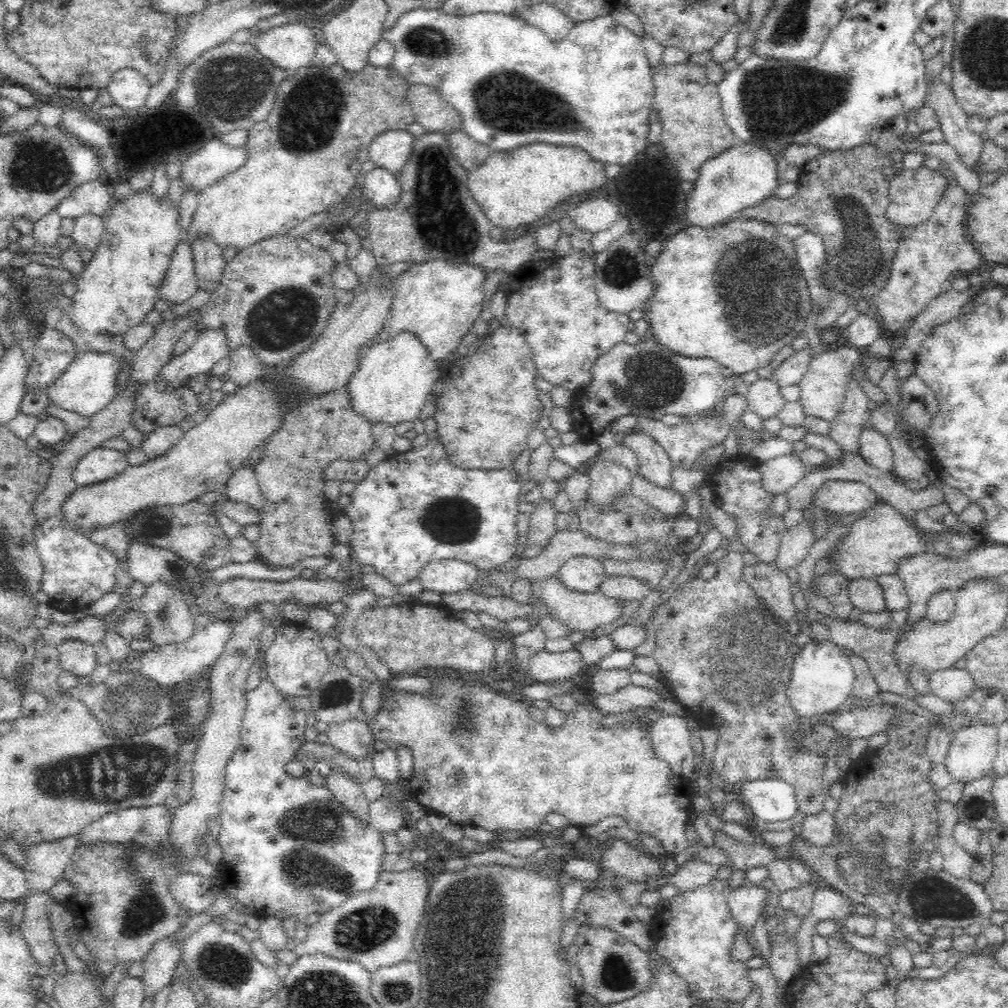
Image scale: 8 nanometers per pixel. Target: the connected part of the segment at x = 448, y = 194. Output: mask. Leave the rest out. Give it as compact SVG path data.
M427 132L414 138L410 158L406 161L404 168L398 173L400 183L400 198L396 206L392 208L376 208L368 206L366 212L367 240L371 248L369 254L375 258L375 262L381 266L393 265L395 263L407 262L412 265L422 264L426 260L434 258L445 258L453 262L473 262L483 266L487 276L496 270L502 270L506 278L512 273L518 274L523 268L532 262L532 256L538 252L538 246L533 242L533 236L526 231L520 236L512 236L512 242L498 242L488 234L488 217L478 210L480 205L472 198L467 189L468 170L458 164L455 156L451 153L448 141L444 133Z

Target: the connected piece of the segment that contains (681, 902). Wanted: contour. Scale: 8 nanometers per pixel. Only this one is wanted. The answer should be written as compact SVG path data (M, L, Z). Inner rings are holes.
M714 879L706 887L701 887L691 892L680 893L679 896L670 899L668 912L662 914L662 925L666 940L659 940L658 953L672 964L672 967L688 981L691 995L696 1004L710 1002L710 1000L726 1000L726 1002L742 1002L754 992L759 981L750 978L750 967L746 961L730 961L734 958L734 938L738 932L739 924L733 919L727 905L727 896L732 892L728 887L728 880Z

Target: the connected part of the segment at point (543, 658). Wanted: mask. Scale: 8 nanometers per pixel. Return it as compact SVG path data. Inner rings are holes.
M544 648L530 658L525 670L531 681L548 684L572 678L582 671L584 665L577 650L548 652Z

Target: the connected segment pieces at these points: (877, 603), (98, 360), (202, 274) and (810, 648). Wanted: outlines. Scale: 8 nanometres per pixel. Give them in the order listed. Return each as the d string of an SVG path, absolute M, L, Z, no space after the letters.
M858 577L847 580L846 590L851 603L865 612L880 613L886 610L882 589L876 579Z
M77 350L72 362L54 384L48 386L48 397L52 404L64 411L92 418L110 404L117 392L118 374L122 370L122 355L112 351Z
M210 233L194 237L191 247L195 256L197 286L212 292L220 284L224 266L227 264L222 258L222 247L212 239Z
M829 638L818 643L806 644L804 648L798 649L792 665L786 696L794 711L801 717L832 713L851 696L856 678L851 660Z

